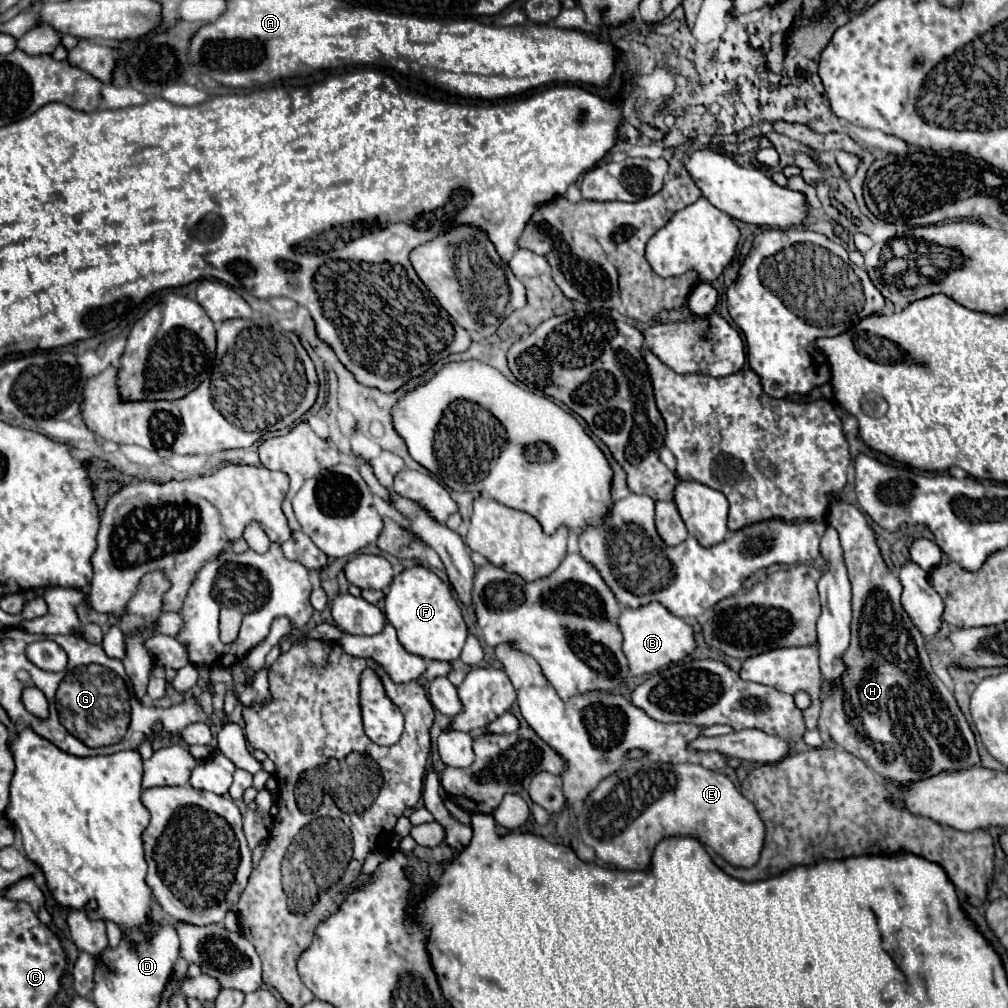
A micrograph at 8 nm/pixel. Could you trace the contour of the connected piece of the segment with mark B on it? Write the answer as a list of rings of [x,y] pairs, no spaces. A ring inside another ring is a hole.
[[[650,602],[642,608],[636,608],[636,610],[624,608],[618,624],[624,634],[622,650],[630,662],[632,676],[650,674],[658,668],[672,664],[672,662],[680,662],[696,650],[694,628],[688,622],[684,622],[682,618],[674,616],[668,608],[660,606],[660,602]]]

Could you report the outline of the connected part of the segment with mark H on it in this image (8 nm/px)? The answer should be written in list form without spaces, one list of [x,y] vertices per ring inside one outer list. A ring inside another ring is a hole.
[[[832,502],[826,512],[826,522],[836,528],[842,548],[846,552],[846,566],[852,582],[852,640],[844,654],[846,672],[836,684],[822,686],[822,712],[818,730],[830,734],[830,738],[850,754],[856,754],[866,762],[880,778],[892,778],[892,782],[916,782],[916,778],[928,778],[940,774],[940,770],[968,770],[980,762],[974,734],[956,704],[952,690],[934,674],[930,656],[924,646],[920,630],[908,618],[900,604],[902,586],[892,574],[876,546],[874,532],[858,508],[848,502]]]

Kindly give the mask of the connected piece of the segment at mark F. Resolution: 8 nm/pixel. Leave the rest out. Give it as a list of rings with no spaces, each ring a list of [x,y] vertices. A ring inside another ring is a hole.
[[[414,566],[394,576],[386,592],[386,618],[396,628],[400,644],[424,660],[458,660],[464,648],[468,630],[462,610],[452,596],[452,590],[432,570]]]

